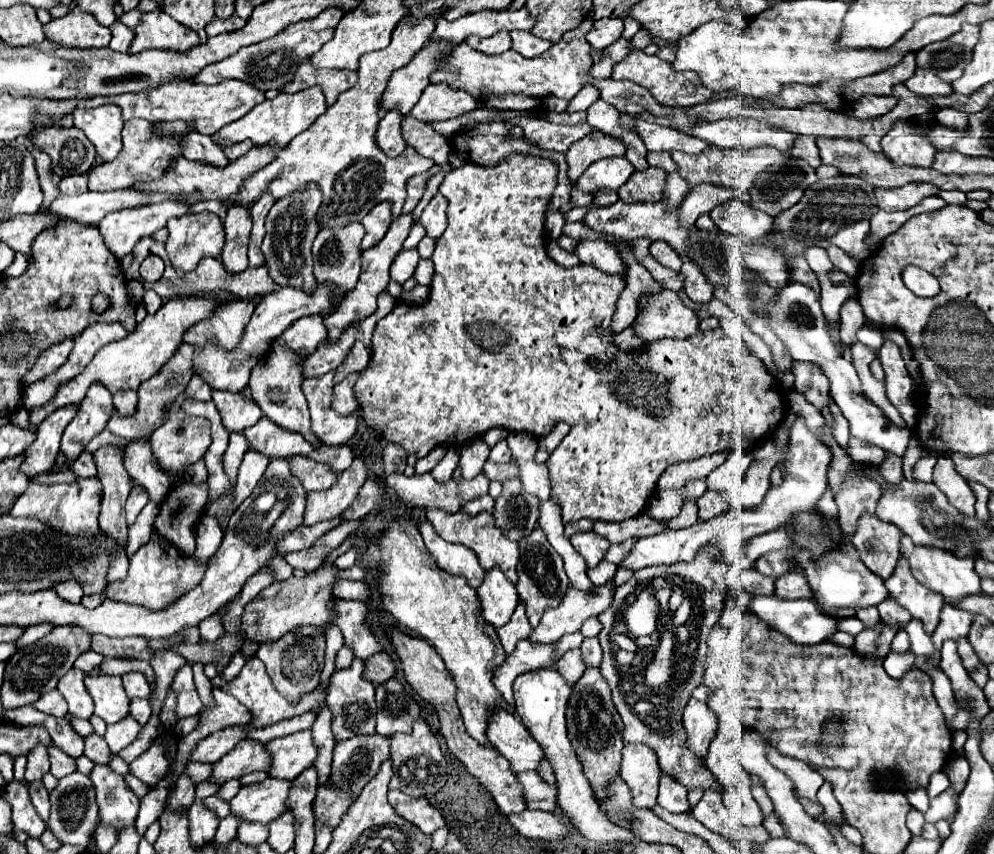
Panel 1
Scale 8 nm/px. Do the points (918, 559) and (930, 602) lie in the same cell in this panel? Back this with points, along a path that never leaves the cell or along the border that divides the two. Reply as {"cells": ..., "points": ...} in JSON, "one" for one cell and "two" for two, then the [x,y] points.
{"cells":"two","points":[[902,556],[909,562],[913,577],[926,588],[940,593],[945,600],[945,604]]}

